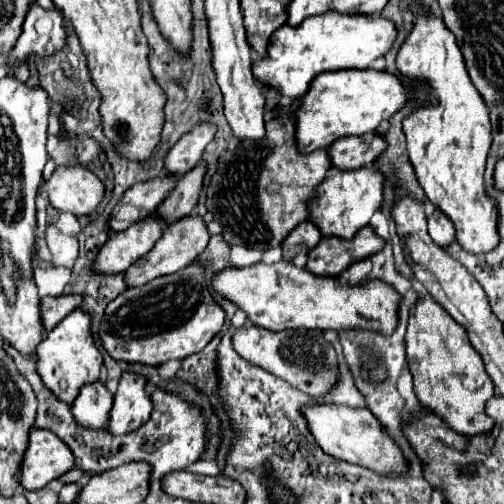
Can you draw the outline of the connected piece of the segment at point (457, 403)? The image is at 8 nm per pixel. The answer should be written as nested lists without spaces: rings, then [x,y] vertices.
[[[429,294],[421,296],[411,308],[405,346],[415,394],[425,408],[439,414],[453,430],[465,436],[485,434],[493,428],[493,420],[487,416],[485,404],[495,390],[485,372],[483,360],[471,346],[465,326],[455,322]]]

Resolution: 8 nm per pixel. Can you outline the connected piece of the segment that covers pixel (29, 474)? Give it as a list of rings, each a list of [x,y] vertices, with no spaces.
[[[33,428],[19,466],[19,484],[23,490],[39,490],[69,472],[73,466],[75,456],[51,430]]]

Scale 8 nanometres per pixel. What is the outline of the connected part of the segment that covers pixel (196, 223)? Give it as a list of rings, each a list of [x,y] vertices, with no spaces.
[[[197,216],[181,218],[175,224],[167,226],[167,230],[163,230],[163,232],[165,232],[163,238],[159,238],[159,242],[151,248],[151,254],[145,254],[143,258],[139,258],[139,262],[135,262],[133,266],[129,266],[125,270],[127,288],[139,288],[139,286],[145,286],[147,282],[151,282],[159,276],[167,276],[167,274],[175,274],[177,270],[183,270],[185,266],[195,262],[195,258],[205,250],[207,242],[209,242],[207,226]]]

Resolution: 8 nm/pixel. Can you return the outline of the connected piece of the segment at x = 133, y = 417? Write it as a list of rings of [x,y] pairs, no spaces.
[[[123,374],[119,380],[117,394],[113,398],[113,408],[109,414],[107,432],[115,436],[129,434],[147,422],[151,414],[151,398],[145,394],[147,380],[137,374]]]

